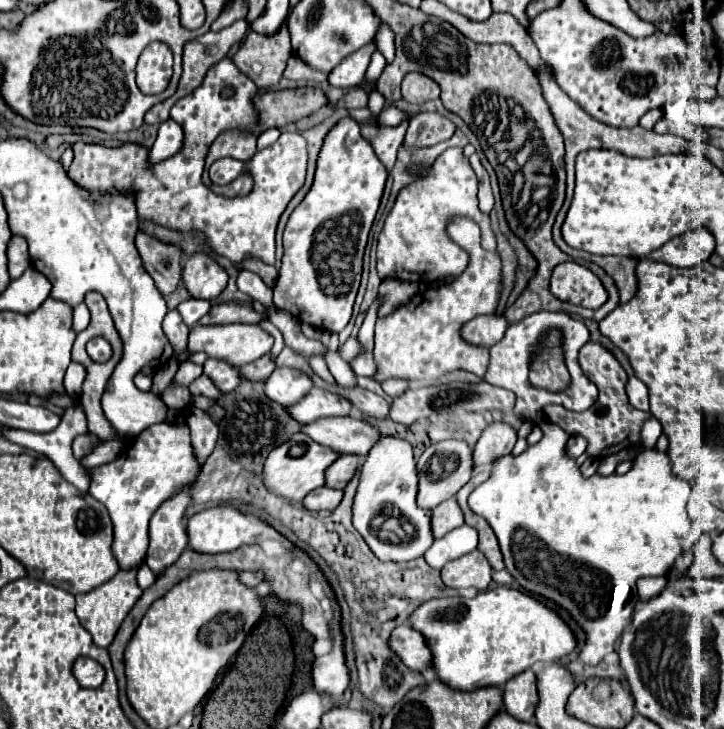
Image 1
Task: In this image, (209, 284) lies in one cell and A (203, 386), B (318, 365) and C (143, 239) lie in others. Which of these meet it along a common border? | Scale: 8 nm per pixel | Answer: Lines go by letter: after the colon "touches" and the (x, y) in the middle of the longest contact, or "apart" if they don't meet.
A: apart
B: apart
C: touches (182, 270)

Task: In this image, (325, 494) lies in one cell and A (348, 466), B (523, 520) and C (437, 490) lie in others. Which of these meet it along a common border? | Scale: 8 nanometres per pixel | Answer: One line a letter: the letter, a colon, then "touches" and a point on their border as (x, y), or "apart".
A: touches (333, 487)
B: apart
C: apart

